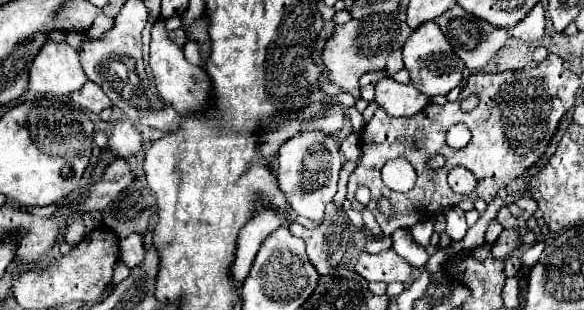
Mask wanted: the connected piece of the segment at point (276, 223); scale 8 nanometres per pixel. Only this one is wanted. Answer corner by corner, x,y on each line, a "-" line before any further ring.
261,210
261,212
255,212
253,218
241,228
239,238
237,238
235,260
233,260
233,266
231,266
231,278
233,278
233,284
237,288
247,278
261,242
273,230
277,230
281,224
283,224
283,216
281,216
279,210

